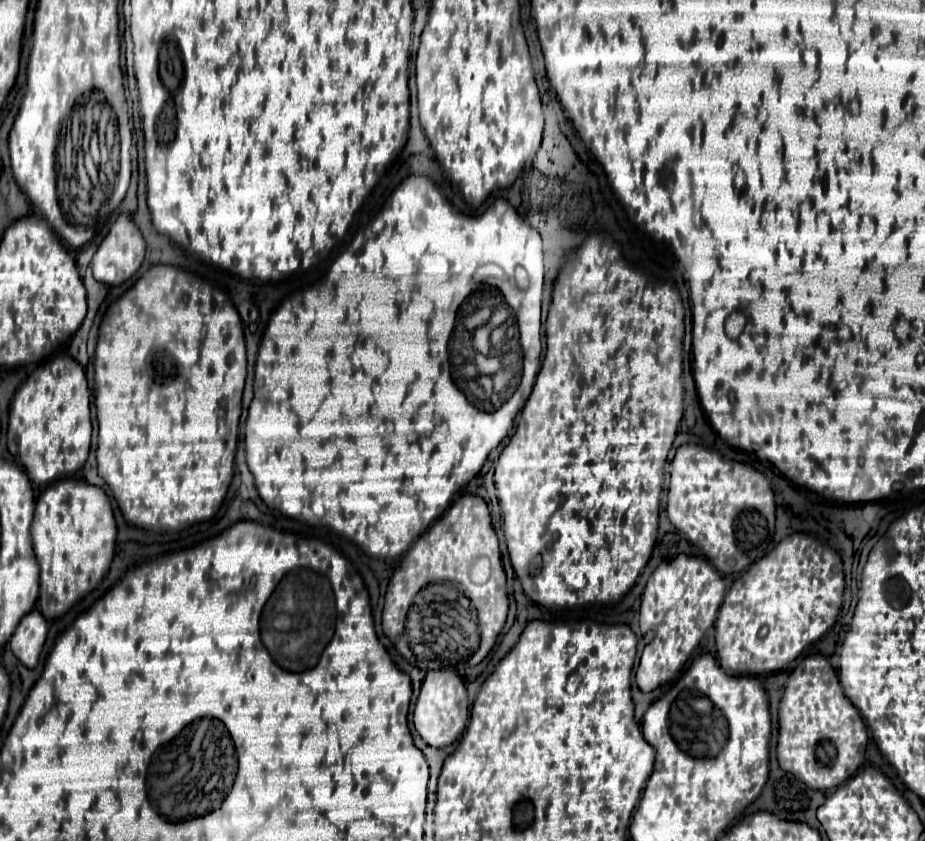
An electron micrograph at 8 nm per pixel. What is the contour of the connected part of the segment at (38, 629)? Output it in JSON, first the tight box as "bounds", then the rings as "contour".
{"bounds":[10,608,48,668],"contour":[[[38,608],[28,612],[16,626],[10,638],[10,648],[24,666],[34,668],[38,664],[38,656],[42,652],[46,634],[48,634],[48,624]]]}

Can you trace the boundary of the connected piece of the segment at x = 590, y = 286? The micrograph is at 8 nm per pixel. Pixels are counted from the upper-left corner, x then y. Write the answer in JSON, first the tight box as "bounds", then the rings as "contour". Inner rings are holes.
{"bounds":[483,232,684,606],"contour":[[[590,232],[584,242],[574,250],[572,258],[562,266],[552,292],[552,304],[546,320],[546,356],[538,372],[534,390],[522,408],[520,422],[514,436],[502,450],[496,472],[491,470],[483,478],[489,497],[492,524],[499,541],[502,556],[509,556],[516,576],[528,598],[540,606],[576,606],[588,602],[616,602],[636,582],[638,574],[646,566],[657,541],[658,510],[662,494],[662,476],[668,450],[674,442],[680,418],[683,417],[684,388],[682,384],[682,336],[684,336],[684,306],[678,288],[650,288],[652,278],[632,268],[620,248],[600,232]]]}

